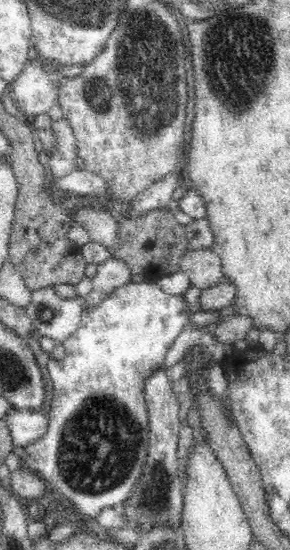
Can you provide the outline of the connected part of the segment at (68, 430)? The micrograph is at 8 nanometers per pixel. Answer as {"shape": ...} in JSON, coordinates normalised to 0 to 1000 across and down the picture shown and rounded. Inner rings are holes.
{"shape":[[[507,509],[483,515],[441,513],[407,525],[393,525],[366,544],[352,544],[331,558],[286,558],[276,589],[269,600],[217,625],[221,653],[214,656],[166,656],[166,678],[179,685],[179,704],[186,704],[186,729],[179,729],[179,744],[166,751],[166,780],[159,787],[131,798],[131,802],[90,811],[93,822],[76,831],[79,849],[100,851],[121,858],[179,891],[214,896],[221,905],[241,909],[241,915],[283,933],[297,942],[328,942],[352,925],[366,922],[400,920],[428,915],[448,895],[462,895],[466,882],[479,878],[490,867],[497,842],[503,842],[503,827],[510,827],[514,805],[514,771],[510,747],[497,709],[503,707],[503,689],[517,682],[531,682],[552,665],[566,665],[572,645],[610,616],[614,609],[634,600],[634,591],[652,584],[659,565],[648,560],[648,549],[628,538],[586,536],[541,516],[541,513]]]}

